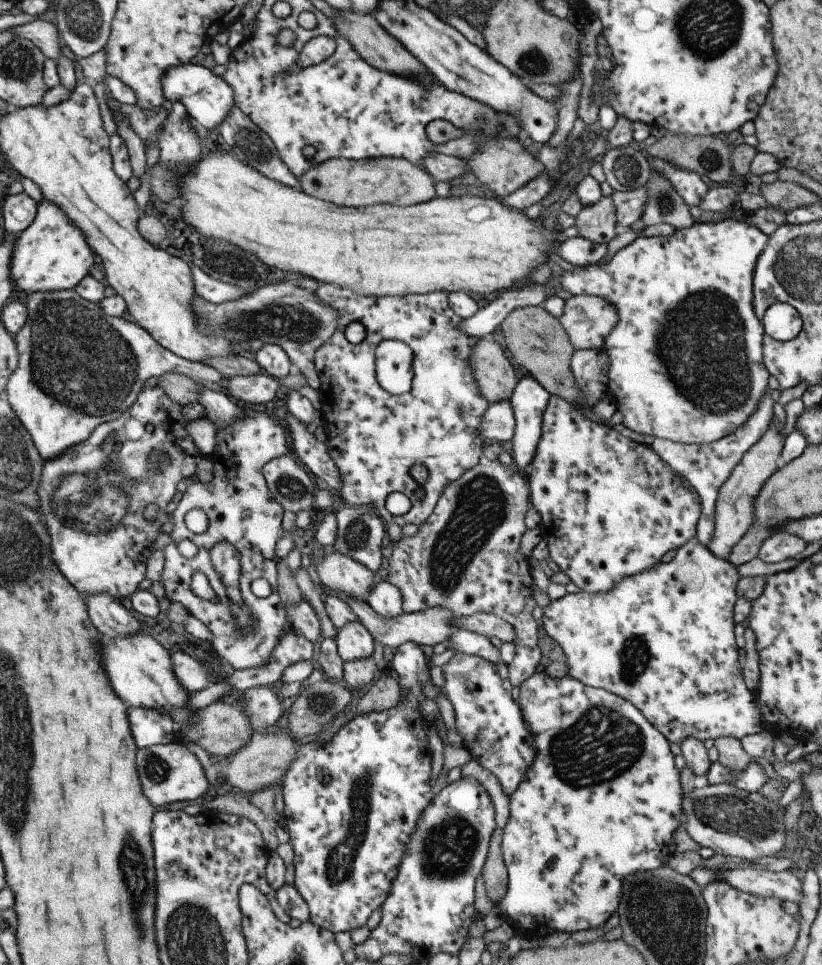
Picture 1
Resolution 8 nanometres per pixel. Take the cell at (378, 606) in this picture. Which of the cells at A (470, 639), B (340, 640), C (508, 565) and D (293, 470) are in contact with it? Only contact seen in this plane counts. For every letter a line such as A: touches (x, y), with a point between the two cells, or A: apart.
A: apart
B: apart
C: touches (399, 592)
D: apart

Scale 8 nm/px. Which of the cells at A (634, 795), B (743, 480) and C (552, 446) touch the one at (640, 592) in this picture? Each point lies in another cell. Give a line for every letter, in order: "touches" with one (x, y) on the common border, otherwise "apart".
A: touches (625, 700)
B: touches (714, 554)
C: touches (620, 580)

